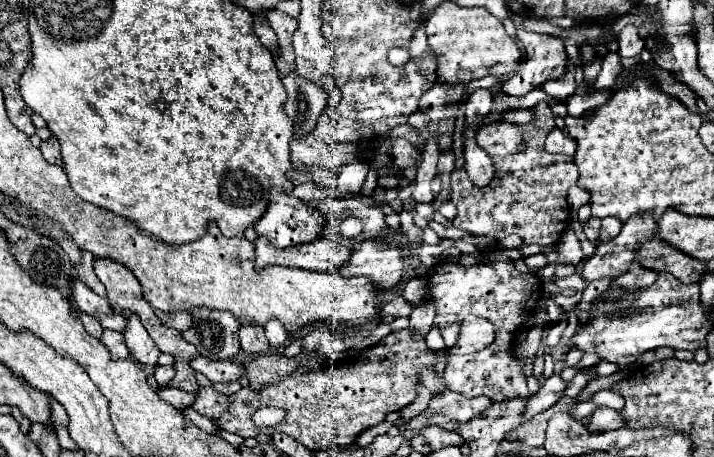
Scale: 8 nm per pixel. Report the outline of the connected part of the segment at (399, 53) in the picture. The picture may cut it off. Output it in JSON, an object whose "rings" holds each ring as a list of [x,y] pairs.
{"rings":[[[394,47],[388,52],[388,60],[395,66],[403,66],[409,60],[408,50],[401,49],[400,47]]]}

